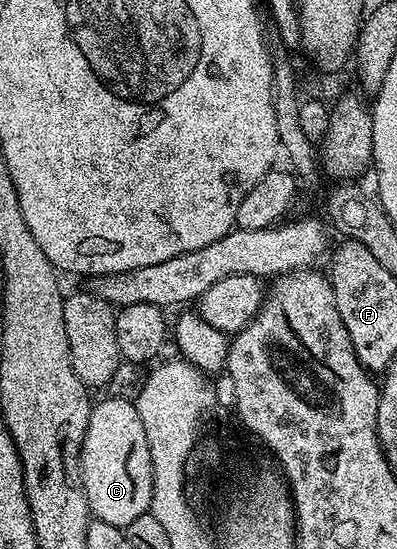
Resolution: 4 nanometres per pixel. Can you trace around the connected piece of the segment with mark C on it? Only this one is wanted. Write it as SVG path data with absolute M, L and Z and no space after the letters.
M126 396L105 397L104 401L96 400L91 406L89 427L85 431L79 456L79 468L83 471L83 486L92 518L110 525L126 527L138 516L145 515L150 510L153 495L153 463L149 459L149 439L145 439L145 426L141 424L141 415L137 415L134 400Z

